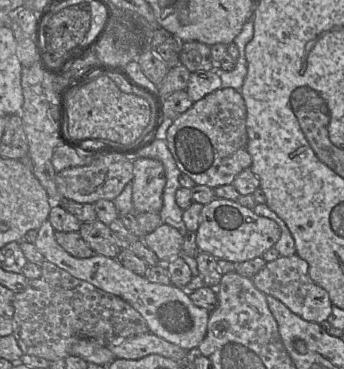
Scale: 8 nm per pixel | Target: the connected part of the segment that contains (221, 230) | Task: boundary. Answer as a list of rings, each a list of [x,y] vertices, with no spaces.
[[[215,198],[202,208],[196,243],[200,251],[209,253],[218,260],[239,263],[261,257],[275,245],[280,236],[280,227],[273,220],[255,214],[234,200]]]

